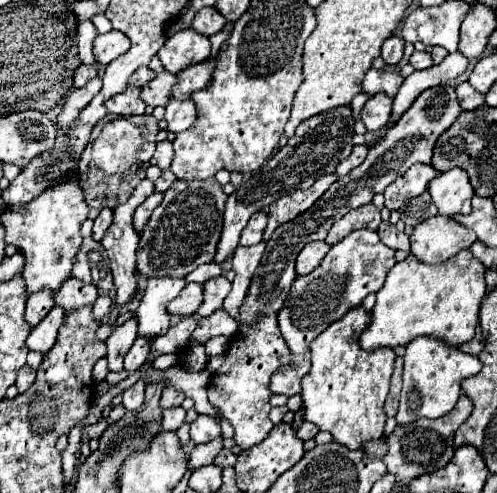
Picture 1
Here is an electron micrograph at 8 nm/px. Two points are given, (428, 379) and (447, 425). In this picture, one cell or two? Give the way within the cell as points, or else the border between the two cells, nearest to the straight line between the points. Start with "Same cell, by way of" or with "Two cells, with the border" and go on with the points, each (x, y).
Two cells, with the border (398, 424), (412, 423), (421, 417), (431, 419), (443, 417), (443, 415), (450, 413), (455, 408), (462, 394)

